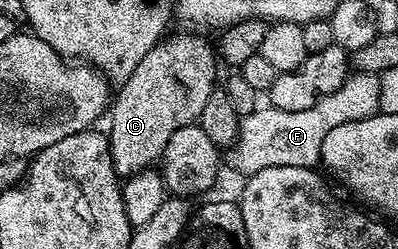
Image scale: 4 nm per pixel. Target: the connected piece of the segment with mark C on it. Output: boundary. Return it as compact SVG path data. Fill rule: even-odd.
M201 32L180 33L170 33L164 40L155 43L151 52L147 52L143 60L137 62L136 68L129 71L129 79L120 83L121 91L118 94L116 91L112 95L111 105L107 110L107 119L109 118L107 137L111 148L111 160L119 176L138 174L140 170L148 170L154 164L160 163L167 148L167 140L171 140L171 136L175 136L179 128L192 126L200 119L207 99L218 85L219 54L214 43L212 46L205 39L206 35Z

